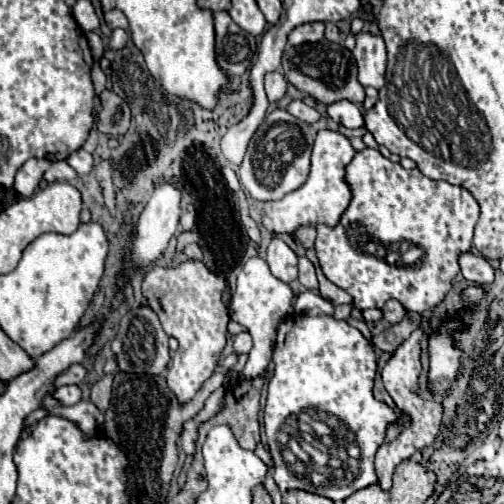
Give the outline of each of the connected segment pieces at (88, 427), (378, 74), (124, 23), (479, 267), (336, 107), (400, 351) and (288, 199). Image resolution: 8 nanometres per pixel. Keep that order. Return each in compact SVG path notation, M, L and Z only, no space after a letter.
M48 395L42 401L42 405L52 415L62 415L62 417L68 417L70 421L76 421L84 429L84 433L88 433L88 435L94 435L98 425L104 421L104 415L90 401L80 401L72 407L60 407L60 405L56 405L56 401L52 401L52 395Z
M358 33L352 51L358 65L358 81L364 87L382 89L386 83L386 45L380 35Z
M110 9L104 13L104 19L108 23L110 29L116 29L116 27L122 27L122 29L128 29L128 19L126 15L120 11L120 9Z
M468 251L468 253L462 253L458 257L458 263L460 263L464 279L470 281L470 283L488 285L488 283L494 281L494 269L488 263L488 259L484 259L482 255L476 255L476 253Z
M336 101L336 103L326 107L326 113L334 123L350 127L350 129L356 129L356 127L364 125L362 111L352 101Z
M416 329L390 357L390 361L384 365L382 369L382 381L384 387L388 391L388 395L394 399L396 407L400 409L400 413L404 417L408 417L408 425L402 429L402 433L388 445L380 445L378 453L376 453L376 475L378 475L378 485L380 489L388 491L392 487L392 477L394 477L394 469L398 463L410 459L418 449L430 445L440 429L440 419L442 419L442 407L438 401L424 401L420 397L416 397L416 379L420 373L420 337L422 331Z
M330 129L318 131L312 147L310 177L302 187L284 195L282 199L264 203L264 217L262 217L264 227L280 235L280 233L294 233L298 225L312 225L312 227L316 227L318 223L324 223L330 227L336 225L350 201L350 189L348 189L348 183L344 181L344 167L352 161L354 153L356 151L352 149L350 141L342 133L330 131Z

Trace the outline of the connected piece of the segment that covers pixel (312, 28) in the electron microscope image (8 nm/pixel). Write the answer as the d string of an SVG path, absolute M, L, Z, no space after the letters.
M308 23L292 29L288 35L290 45L302 45L302 43L316 43L324 37L324 23Z

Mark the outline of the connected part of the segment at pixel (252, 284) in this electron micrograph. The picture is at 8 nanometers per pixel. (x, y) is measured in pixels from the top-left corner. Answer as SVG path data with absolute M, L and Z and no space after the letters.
M254 257L243 266L242 273L238 275L238 283L236 283L236 291L232 295L230 301L230 319L240 323L242 327L246 327L254 339L254 347L248 353L248 363L242 371L242 375L246 379L258 377L268 363L272 361L272 351L274 351L274 341L276 341L276 329L280 325L280 321L284 321L288 315L294 313L292 309L292 299L294 293L292 289L282 283L280 279L272 277L266 261Z

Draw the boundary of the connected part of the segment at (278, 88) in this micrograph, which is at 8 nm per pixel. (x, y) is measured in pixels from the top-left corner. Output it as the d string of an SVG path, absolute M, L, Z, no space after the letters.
M278 71L268 73L268 77L266 77L266 95L268 95L270 103L280 101L284 97L284 93L286 93L286 87L288 87L288 83L286 83L282 73L278 73Z

